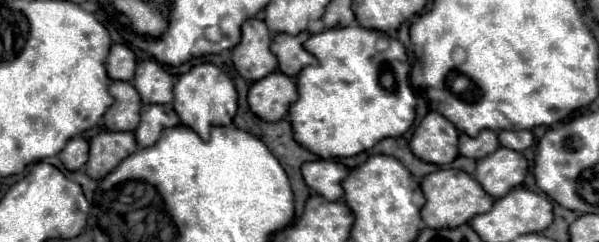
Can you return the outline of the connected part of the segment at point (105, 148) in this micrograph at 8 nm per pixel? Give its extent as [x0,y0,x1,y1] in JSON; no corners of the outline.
[86,131,138,179]

